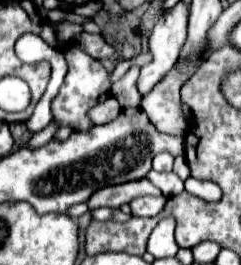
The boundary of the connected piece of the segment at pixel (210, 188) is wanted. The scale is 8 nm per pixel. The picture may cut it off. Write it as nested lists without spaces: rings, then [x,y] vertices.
[[[187,178],[185,180],[185,190],[193,196],[199,196],[203,200],[219,200],[221,198],[221,188],[213,182],[207,182],[207,180],[197,180],[197,178]]]

